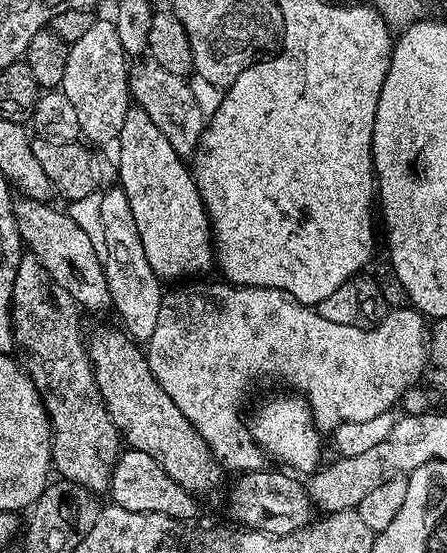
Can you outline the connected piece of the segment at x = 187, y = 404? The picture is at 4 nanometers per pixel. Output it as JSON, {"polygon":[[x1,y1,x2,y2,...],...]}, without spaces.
{"polygon":[[188,282,183,285,185,288,176,288,173,292,170,292,170,290,164,292,162,306,158,306,158,326,154,326,154,334,150,334,150,338,146,341,148,365,150,366,150,374,154,374,158,386,162,386,162,390,166,390,166,394,170,394,174,406,178,406,178,410,182,410,182,414,186,414,186,418,190,418,194,430,198,430,198,434,202,434,206,446,210,446,210,450,216,455,217,460,225,469,231,470,233,468,233,473,258,472,265,467,266,457,264,452,256,444,255,438,252,437,252,429,246,423,245,417,244,420,240,417,240,403,243,402,248,387,259,376,269,376,272,380,285,380,292,387,289,389,293,393,299,394,308,404,308,407,312,409,312,419,315,420,317,429,321,433,332,434,335,433,336,427,340,424,366,422,370,418,378,418,391,413,393,411,391,408,395,404,397,407,398,401,404,393,409,388,421,383,420,375,423,374,424,367,429,367,428,337,430,328,425,317,411,306,393,307,380,324,376,324,370,329,364,329,360,328,356,322,351,324,329,322,327,318,322,318,322,314,315,307,303,304,302,301,294,299,289,292,283,292,277,288,245,288,239,284,229,284,227,282,219,282,220,284,194,283,198,282]]}

